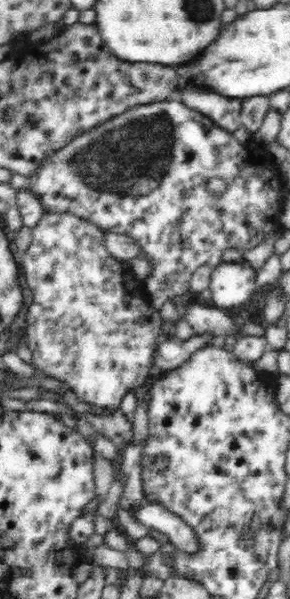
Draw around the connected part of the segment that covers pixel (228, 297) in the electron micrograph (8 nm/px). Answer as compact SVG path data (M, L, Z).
M223 263L217 266L210 276L213 306L230 314L253 295L255 279L256 271L250 264Z

